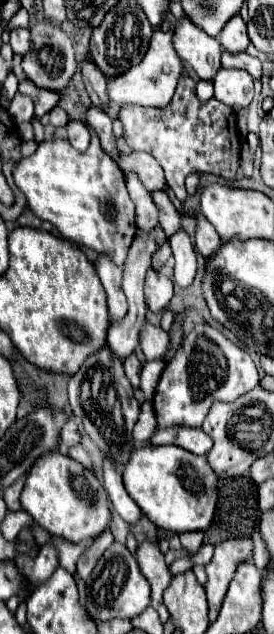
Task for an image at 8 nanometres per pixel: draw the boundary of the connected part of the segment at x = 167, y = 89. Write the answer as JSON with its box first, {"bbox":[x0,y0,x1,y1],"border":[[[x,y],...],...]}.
{"bbox":[108,28,184,108],"border":[[[168,28],[166,32],[156,30],[150,41],[150,48],[146,52],[146,56],[142,58],[142,62],[138,66],[132,66],[126,74],[116,76],[116,78],[108,78],[108,96],[112,102],[124,106],[124,104],[138,104],[138,106],[152,106],[152,108],[164,108],[176,90],[178,78],[182,76],[184,70],[184,62],[180,60],[180,56],[176,54],[174,46],[172,46],[172,28]]]}

